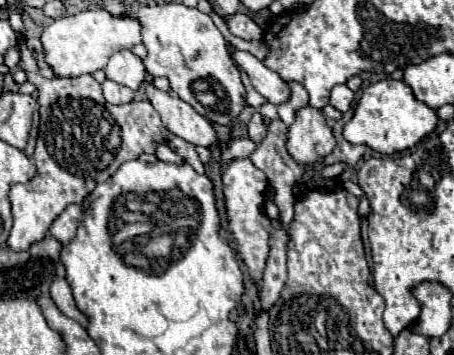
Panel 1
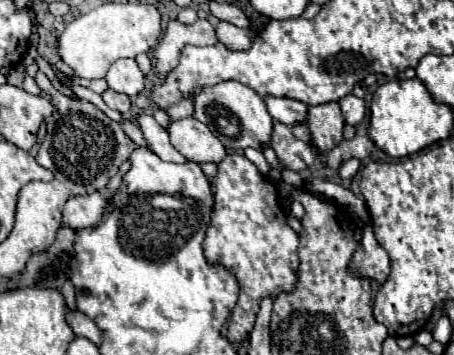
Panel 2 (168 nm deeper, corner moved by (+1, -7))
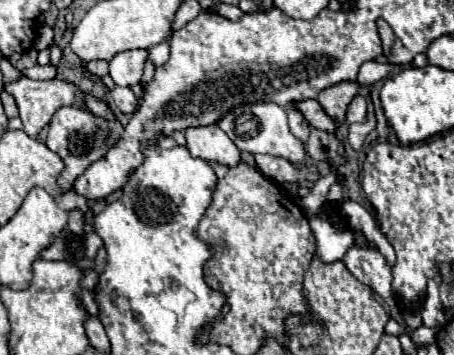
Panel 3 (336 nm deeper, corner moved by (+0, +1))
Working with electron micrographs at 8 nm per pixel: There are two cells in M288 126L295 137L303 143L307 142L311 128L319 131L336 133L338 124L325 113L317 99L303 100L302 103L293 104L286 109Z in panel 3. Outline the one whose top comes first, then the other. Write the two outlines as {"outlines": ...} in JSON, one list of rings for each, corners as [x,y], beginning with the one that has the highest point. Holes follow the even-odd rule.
{"outlines":[[[[317,99],[303,100],[302,103],[293,104],[292,108],[299,109],[312,128],[317,128],[319,131],[325,131],[329,133],[337,132],[338,124],[335,123],[333,118],[325,113],[325,110],[323,110]]],[[[289,107],[289,109],[286,109],[286,113],[288,126],[292,134],[294,134],[295,137],[299,137],[299,140],[303,143],[306,143],[312,126],[309,125],[309,122],[307,122],[305,116],[303,116],[303,113],[301,113],[299,109]]]]}

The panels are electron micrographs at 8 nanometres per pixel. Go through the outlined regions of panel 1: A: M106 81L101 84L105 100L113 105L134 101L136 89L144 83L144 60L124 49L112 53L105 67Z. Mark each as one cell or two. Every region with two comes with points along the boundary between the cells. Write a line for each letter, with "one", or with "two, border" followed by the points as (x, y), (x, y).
A: two, border (106, 80), (110, 79), (118, 82), (133, 91)

